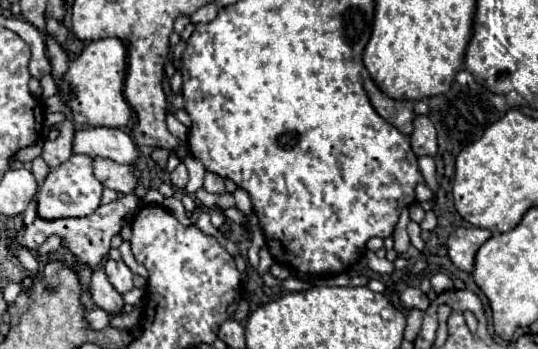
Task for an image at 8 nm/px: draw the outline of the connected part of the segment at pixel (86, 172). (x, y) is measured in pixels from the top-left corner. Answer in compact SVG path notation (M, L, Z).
M73 155L67 163L51 169L45 183L39 189L39 217L85 217L91 215L101 203L103 185L93 175L93 159L89 155Z

